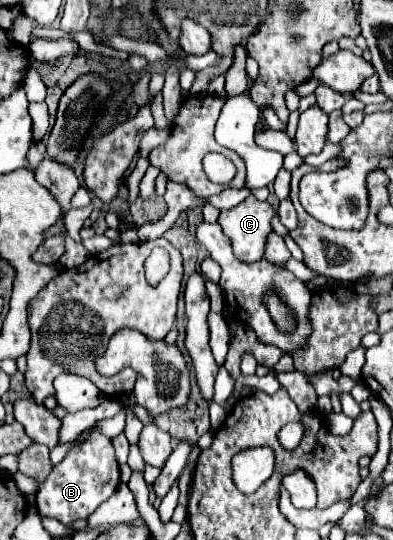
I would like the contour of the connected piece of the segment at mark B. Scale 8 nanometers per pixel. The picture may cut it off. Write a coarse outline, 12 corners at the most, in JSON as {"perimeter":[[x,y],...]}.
{"perimeter":[[92,432],[36,494],[42,516],[88,518],[120,484],[110,438]]}

